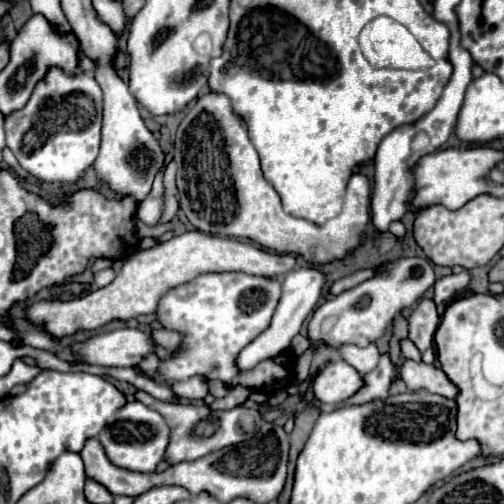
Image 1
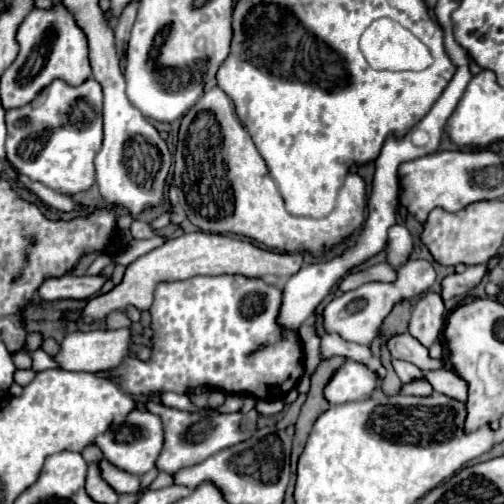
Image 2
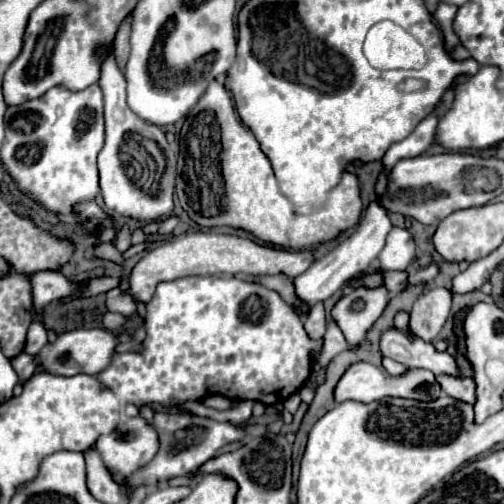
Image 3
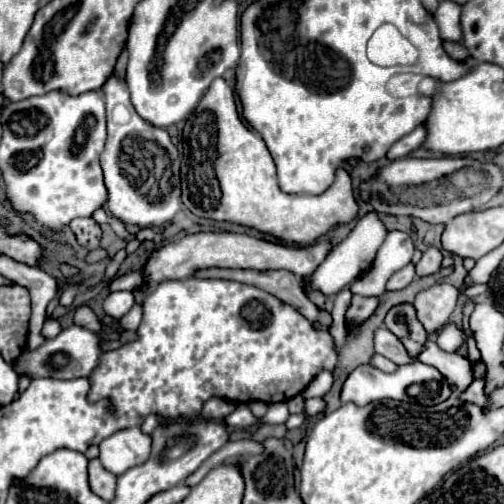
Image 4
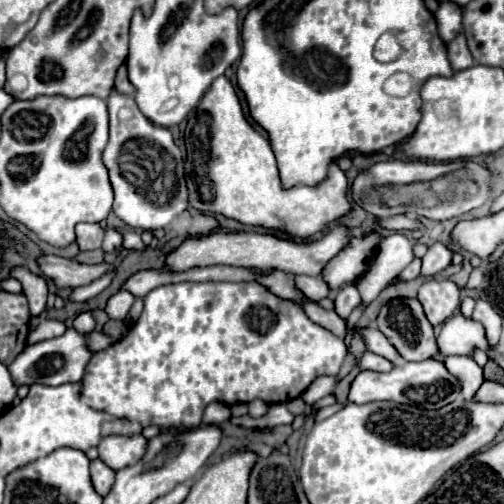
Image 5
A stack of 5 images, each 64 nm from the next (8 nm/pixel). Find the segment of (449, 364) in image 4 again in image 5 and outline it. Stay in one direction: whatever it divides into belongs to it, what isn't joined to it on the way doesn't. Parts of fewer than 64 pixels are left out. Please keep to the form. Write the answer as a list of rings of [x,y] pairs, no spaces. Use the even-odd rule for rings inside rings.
[[[438,354],[434,358],[444,360],[444,364],[448,364],[448,370],[454,376],[460,376],[462,396],[464,396],[464,400],[472,400],[484,382],[482,366],[478,366],[472,356],[442,356],[442,354]]]

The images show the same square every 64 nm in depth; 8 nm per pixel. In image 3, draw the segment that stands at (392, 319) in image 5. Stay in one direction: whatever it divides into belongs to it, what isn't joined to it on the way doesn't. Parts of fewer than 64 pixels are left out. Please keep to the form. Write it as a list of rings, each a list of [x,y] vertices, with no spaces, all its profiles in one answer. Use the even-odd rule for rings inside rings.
[[[404,310],[396,312],[396,316],[394,316],[394,328],[400,330],[400,332],[404,332],[408,338],[416,338],[416,336],[412,334],[412,330],[410,330],[410,314],[404,312]]]

